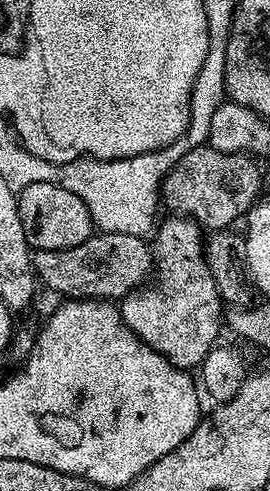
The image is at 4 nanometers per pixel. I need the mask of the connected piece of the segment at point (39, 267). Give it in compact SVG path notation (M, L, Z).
M94 234L86 242L82 242L82 246L63 248L57 252L33 251L32 267L38 273L39 283L52 284L54 291L61 292L61 297L103 298L116 302L139 289L145 283L143 280L147 278L148 272L150 276L153 271L154 256L149 245L147 248L144 243L141 237L130 234Z

